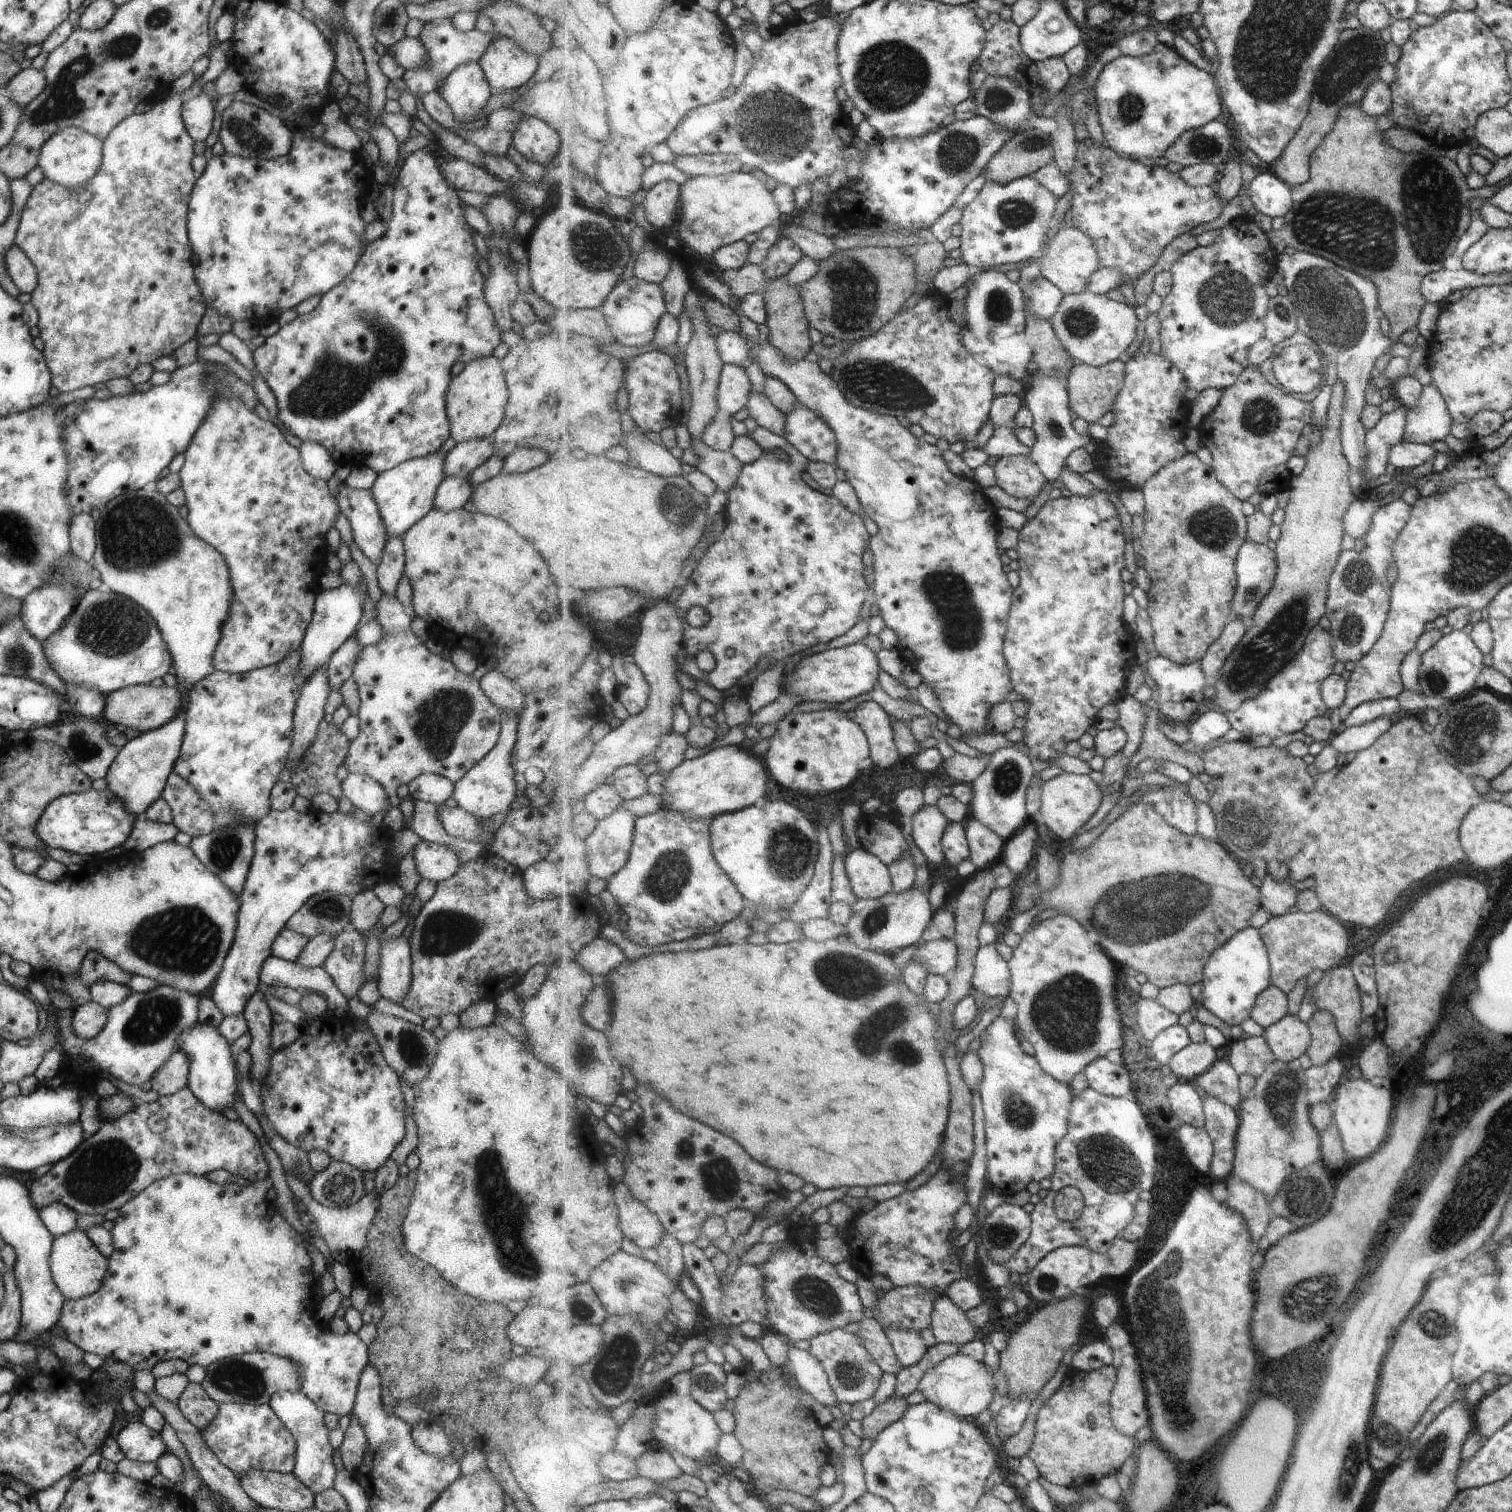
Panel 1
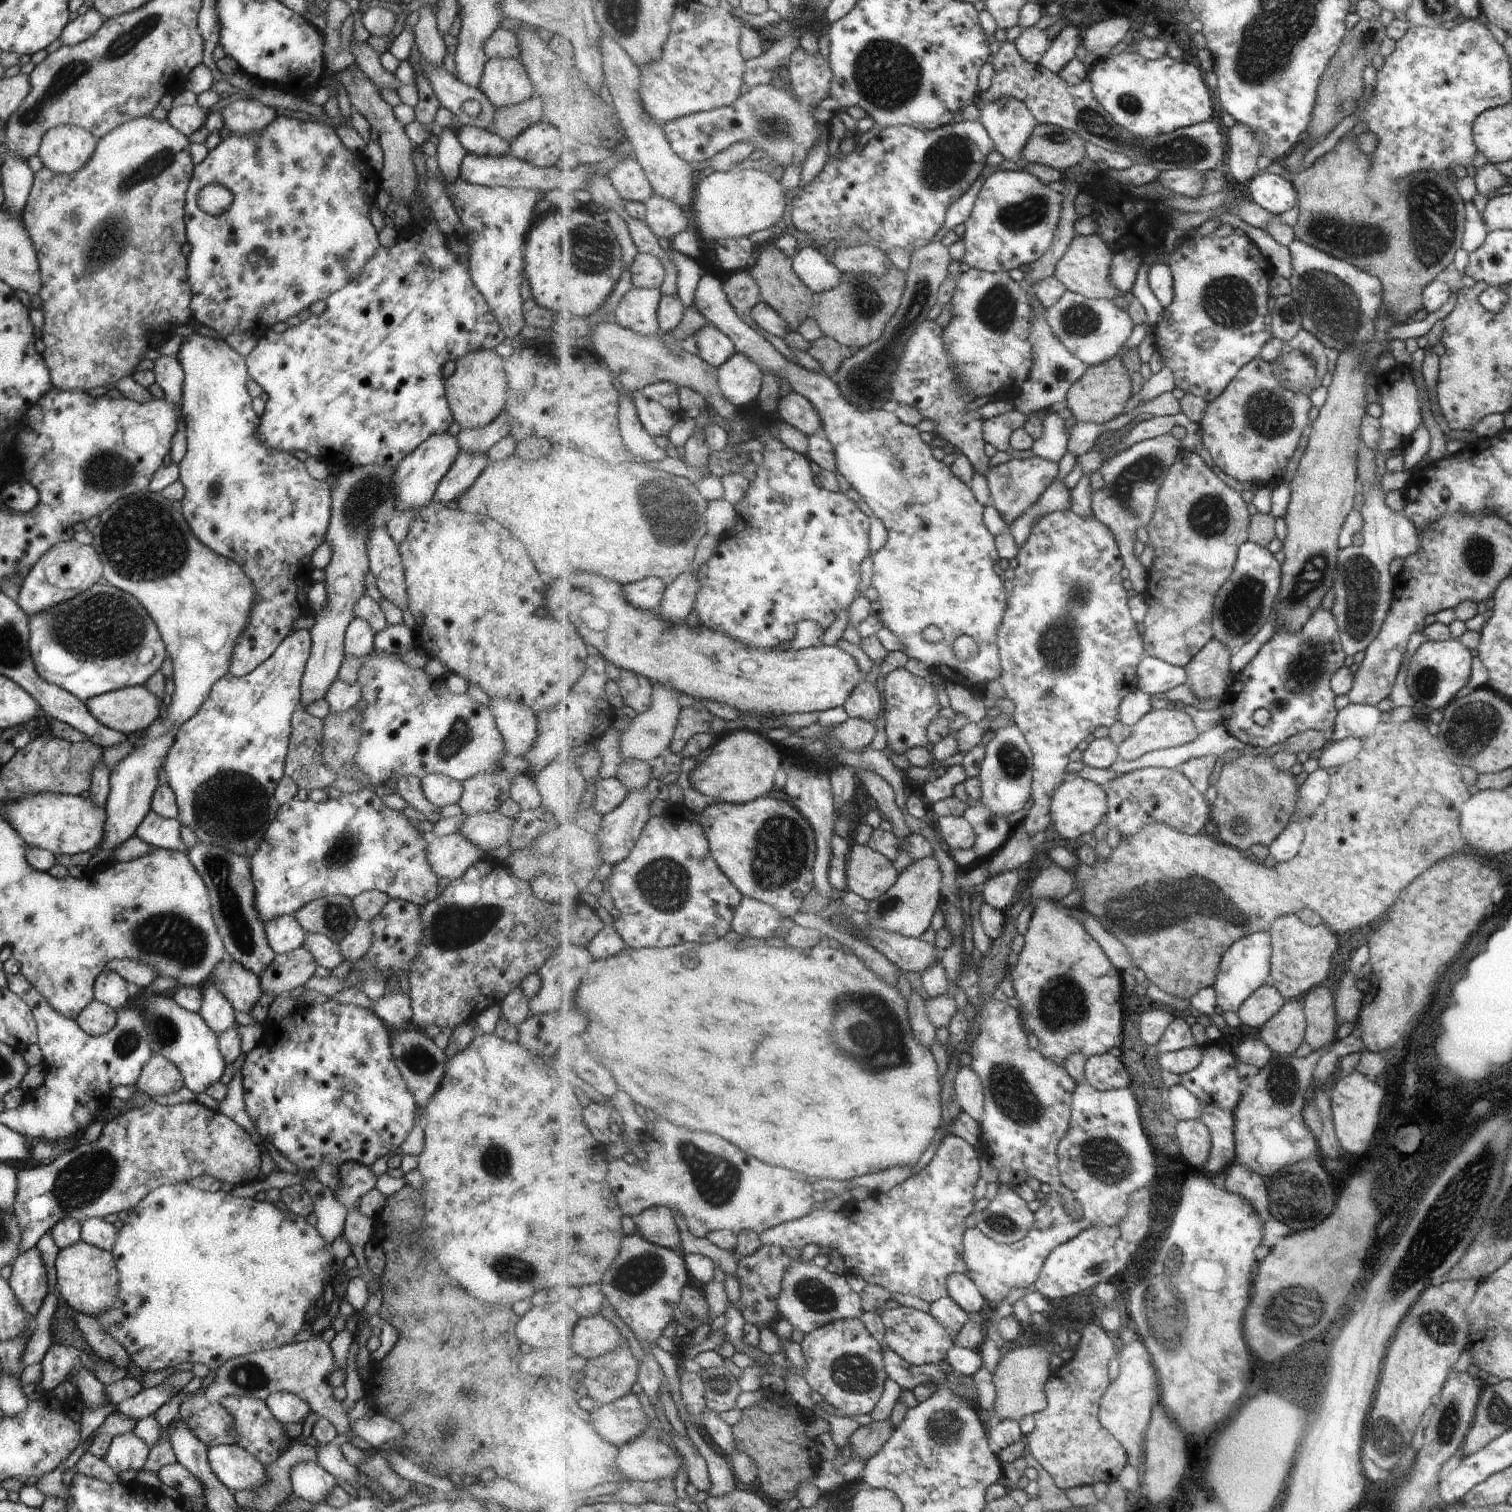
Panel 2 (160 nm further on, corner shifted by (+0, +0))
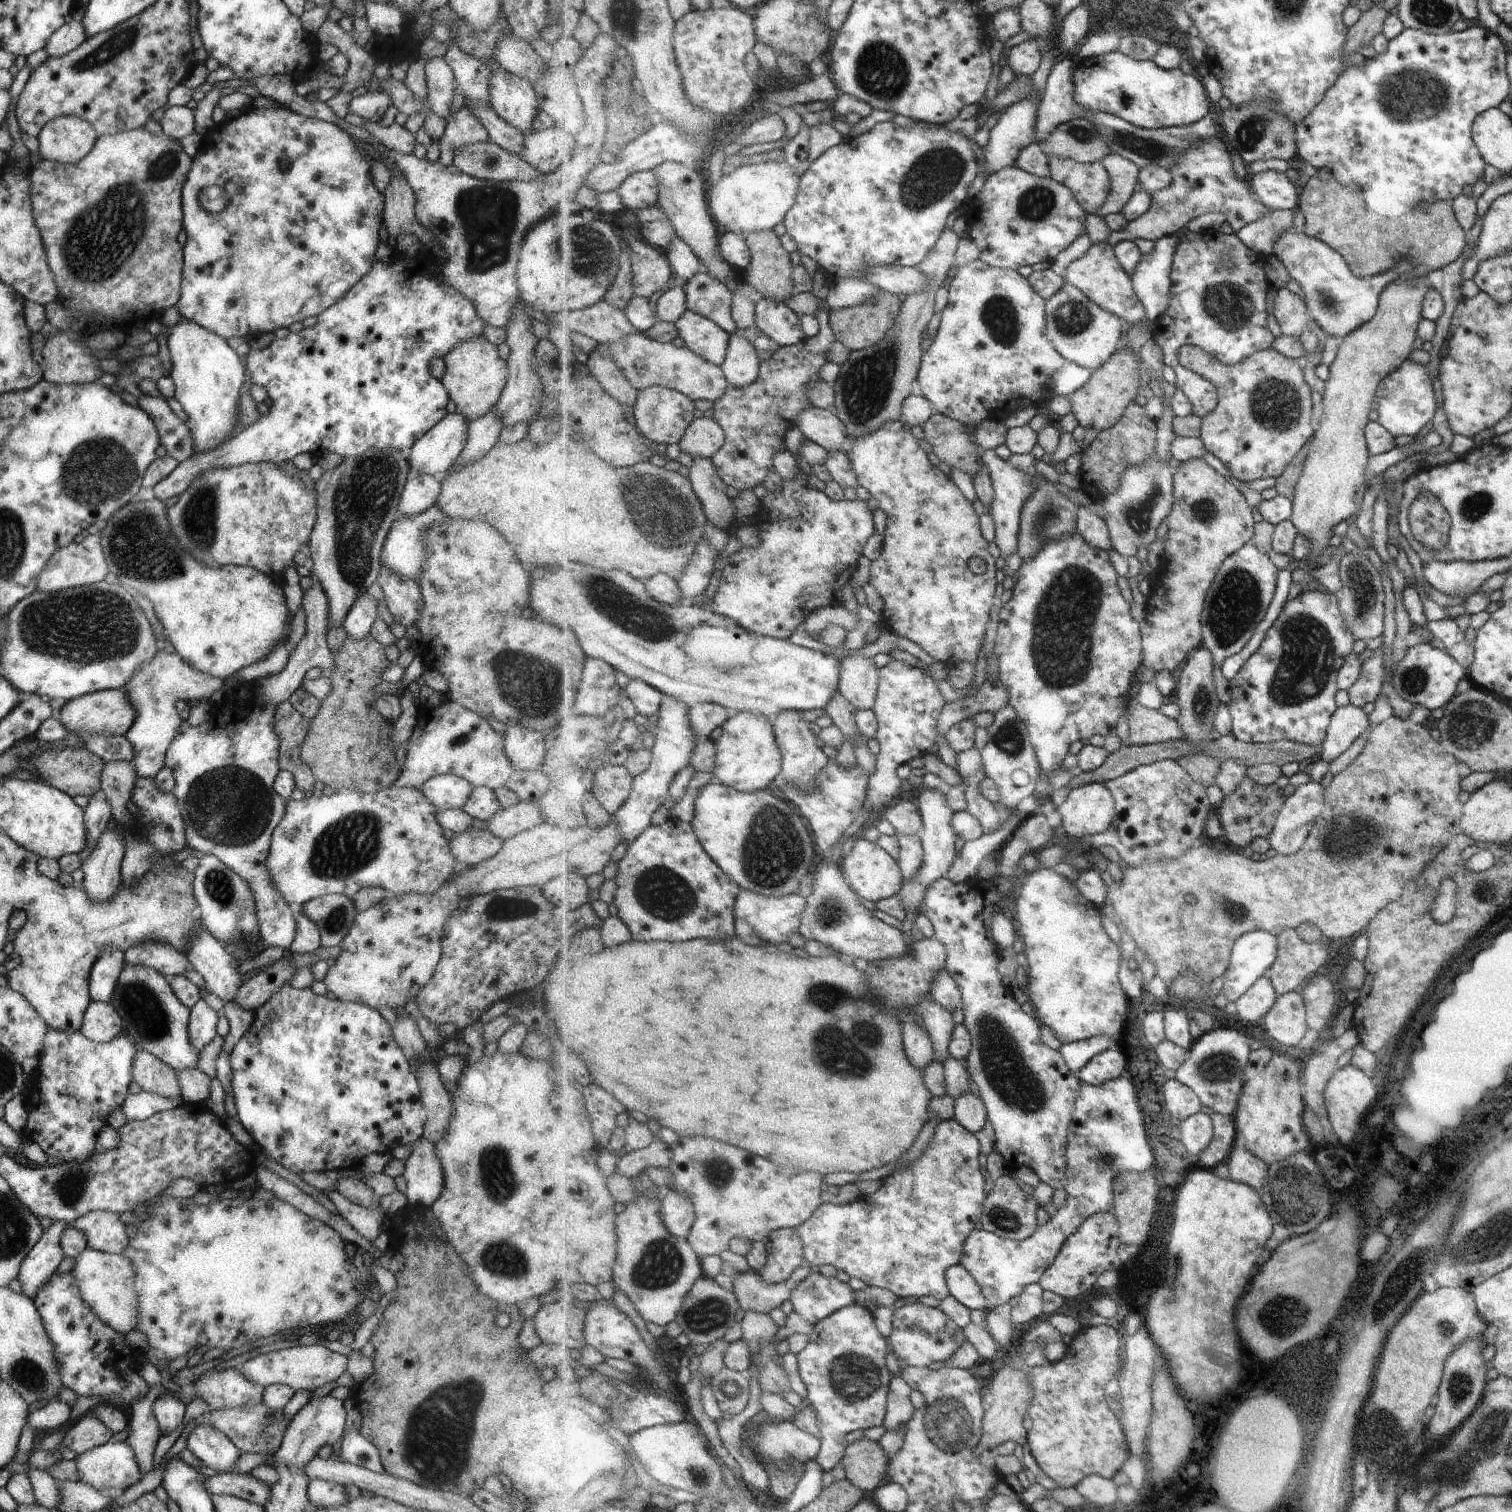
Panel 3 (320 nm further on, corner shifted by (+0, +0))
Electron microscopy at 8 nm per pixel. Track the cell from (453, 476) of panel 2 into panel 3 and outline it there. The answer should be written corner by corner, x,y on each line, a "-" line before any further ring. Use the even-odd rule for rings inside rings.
494,406
484,415
470,420
465,444
453,465
464,465
481,458
498,440
501,429
502,424
497,418

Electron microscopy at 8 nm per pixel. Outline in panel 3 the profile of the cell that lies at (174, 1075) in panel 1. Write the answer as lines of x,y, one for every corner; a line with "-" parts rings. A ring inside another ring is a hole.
137,1048
131,1059
130,1073
133,1082
145,1092
166,1099
179,1097
180,1088
176,1070
150,1052

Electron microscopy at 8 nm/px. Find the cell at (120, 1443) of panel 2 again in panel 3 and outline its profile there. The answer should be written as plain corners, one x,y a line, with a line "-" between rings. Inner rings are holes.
105,1441
75,1455
73,1460
79,1475
77,1481
98,1491
102,1488
123,1491
140,1479
134,1452
123,1441

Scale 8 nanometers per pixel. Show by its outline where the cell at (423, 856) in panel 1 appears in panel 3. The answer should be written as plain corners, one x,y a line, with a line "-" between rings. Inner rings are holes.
487,829
465,830
448,842
451,854
459,866
481,862
495,854
503,840

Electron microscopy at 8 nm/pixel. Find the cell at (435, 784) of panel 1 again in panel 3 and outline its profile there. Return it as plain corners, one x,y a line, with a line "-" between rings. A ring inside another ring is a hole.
435,775
422,782
418,789
438,810
460,809
473,785
457,775

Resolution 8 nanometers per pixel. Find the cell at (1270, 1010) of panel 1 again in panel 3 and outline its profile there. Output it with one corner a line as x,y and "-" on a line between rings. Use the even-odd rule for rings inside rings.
1263,976
1236,1000
1237,1014
1247,1022
1256,1023
1273,1008
1278,996
1271,980

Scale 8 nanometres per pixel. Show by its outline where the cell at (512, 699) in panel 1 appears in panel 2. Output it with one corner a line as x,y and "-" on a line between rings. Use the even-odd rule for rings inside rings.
489,697
488,709
503,739
504,752
523,757
536,740
537,721
524,704
501,697

